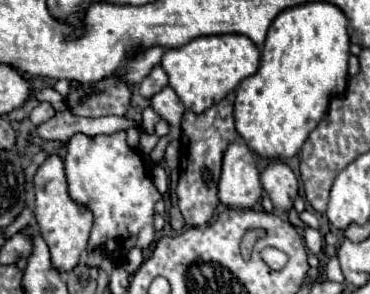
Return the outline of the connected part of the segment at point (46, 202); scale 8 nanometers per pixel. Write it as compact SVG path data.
M49 155L35 173L35 221L39 225L41 237L45 239L51 251L51 263L57 271L71 271L77 263L81 253L87 247L89 231L93 227L93 213L87 205L75 203L67 193L65 169L59 155Z

